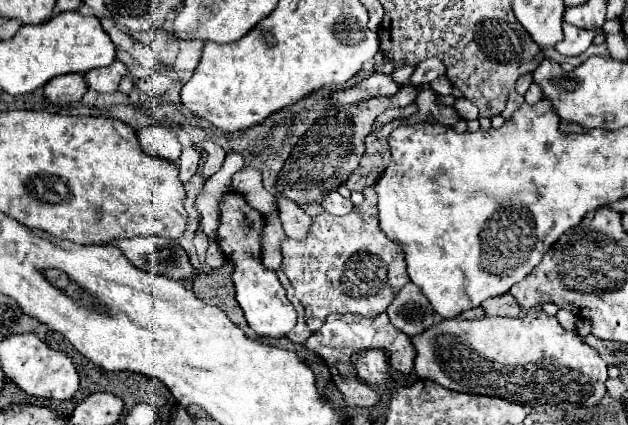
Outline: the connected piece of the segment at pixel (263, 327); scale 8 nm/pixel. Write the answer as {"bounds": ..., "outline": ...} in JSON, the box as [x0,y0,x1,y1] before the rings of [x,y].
{"bounds":[218,194,296,338],"outline":[[[228,194],[222,202],[220,212],[220,228],[218,228],[218,244],[226,258],[236,266],[234,270],[234,286],[236,300],[244,310],[246,322],[258,336],[266,338],[284,338],[296,326],[296,310],[286,298],[286,290],[276,278],[276,272],[268,270],[260,262],[260,238],[262,238],[264,216],[256,212],[240,194]]]}

